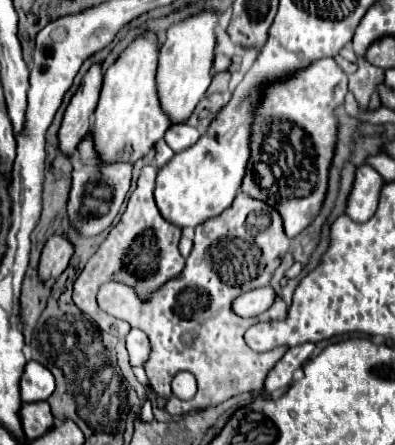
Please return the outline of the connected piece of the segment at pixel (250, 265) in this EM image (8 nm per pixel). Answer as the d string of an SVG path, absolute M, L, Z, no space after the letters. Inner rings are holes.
M239 192L235 196L233 204L219 218L213 218L211 222L205 222L203 226L195 228L193 250L187 258L183 272L177 278L163 284L157 290L157 294L151 296L149 302L139 302L137 294L133 290L127 290L127 286L119 286L115 282L101 286L101 290L97 294L99 308L105 310L107 314L119 318L119 320L129 322L131 326L143 330L149 336L151 358L145 366L145 372L149 376L151 388L155 388L155 392L159 396L167 398L167 412L169 414L177 416L177 414L187 414L191 410L207 410L207 408L219 406L221 402L225 402L233 396L239 396L243 392L261 390L263 378L275 366L275 362L287 352L287 348L275 348L275 354L271 354L271 352L259 354L259 352L251 350L245 344L243 334L253 322L261 320L261 316L259 318L239 318L233 314L231 302L239 294L243 294L251 288L269 286L271 274L275 272L275 268L281 262L281 256L287 250L289 250L289 238L283 234L279 214L275 214L275 210L271 210L265 202L253 200L251 196ZM181 370L191 372L197 380L197 394L191 400L179 400L171 392L171 380Z

